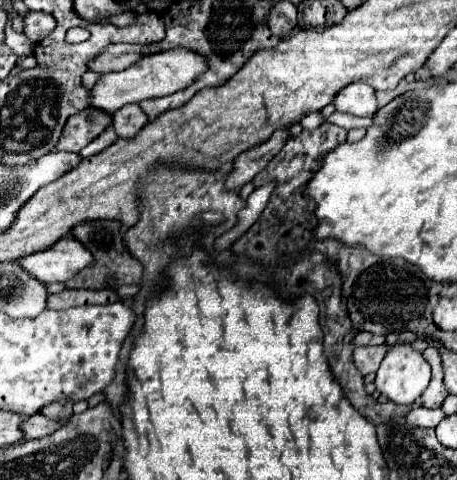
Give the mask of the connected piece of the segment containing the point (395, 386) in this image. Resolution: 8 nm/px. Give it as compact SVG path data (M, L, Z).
M397 344L383 358L377 370L375 388L391 402L409 406L423 394L429 378L431 366L423 354L409 348L407 344Z

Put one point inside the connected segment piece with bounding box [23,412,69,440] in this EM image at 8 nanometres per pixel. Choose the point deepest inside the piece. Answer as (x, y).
(37, 426)

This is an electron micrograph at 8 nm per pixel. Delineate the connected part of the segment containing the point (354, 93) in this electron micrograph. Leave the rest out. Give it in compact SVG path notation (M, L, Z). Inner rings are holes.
M353 82L347 88L341 88L333 98L337 112L347 112L355 116L373 116L377 112L375 90L365 82Z

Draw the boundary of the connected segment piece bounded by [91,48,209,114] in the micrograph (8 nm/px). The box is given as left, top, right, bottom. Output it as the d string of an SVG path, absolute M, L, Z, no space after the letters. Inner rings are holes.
M171 48L171 50L157 52L157 54L149 54L121 72L103 74L99 78L99 82L95 84L95 88L91 90L91 106L113 114L119 108L123 108L125 104L141 102L145 98L169 96L177 90L187 88L187 84L193 84L199 76L203 76L207 72L207 68L209 68L207 56L203 56L195 50L189 50L189 48Z

